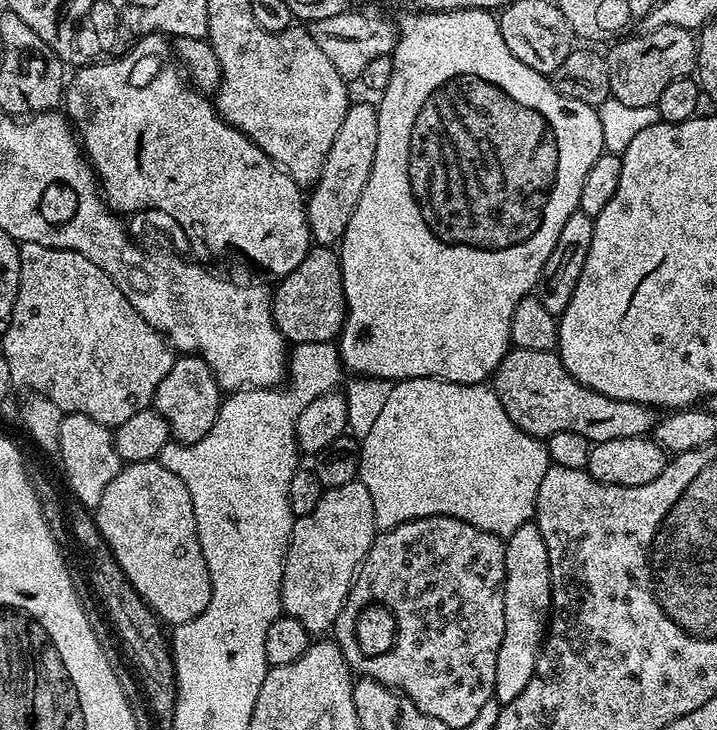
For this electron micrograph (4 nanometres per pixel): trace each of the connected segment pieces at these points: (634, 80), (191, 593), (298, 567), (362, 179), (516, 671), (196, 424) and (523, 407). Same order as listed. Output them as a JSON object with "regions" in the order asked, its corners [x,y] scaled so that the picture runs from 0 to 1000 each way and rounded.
{"regions":[[[[923,36],[911,44],[881,48],[861,53],[849,64],[855,66],[845,71],[851,96],[852,136],[868,140],[868,145],[914,142],[921,136],[923,123],[934,118],[934,112],[953,110],[969,100],[972,51],[961,40]]],[[[222,629],[173,636],[159,660],[153,660],[148,677],[142,677],[142,688],[137,688],[131,699],[131,711],[165,775],[170,775],[187,808],[192,808],[195,818],[225,851],[236,849],[240,858],[257,855],[261,849],[276,847],[276,841],[287,836],[296,799],[287,764],[282,764],[282,748],[276,742],[268,678],[248,649],[237,649]]],[[[501,655],[470,668],[459,668],[432,699],[432,704],[407,714],[407,741],[396,766],[396,790],[391,804],[395,837],[421,852],[431,868],[452,868],[474,848],[491,797],[508,771],[527,725],[516,671]]],[[[487,141],[483,163],[477,166],[477,173],[471,178],[471,189],[466,189],[466,200],[460,200],[460,211],[455,211],[449,238],[428,264],[430,312],[442,336],[473,336],[474,327],[483,321],[483,310],[488,310],[488,293],[494,293],[494,282],[499,282],[505,260],[510,260],[510,249],[522,227],[522,205],[527,205],[524,149],[523,141]]],[[[746,715],[722,721],[717,732],[707,736],[703,747],[703,862],[700,863],[700,885],[695,885],[695,907],[689,918],[689,956],[699,967],[717,962],[734,940],[739,940],[739,929],[748,926],[748,908],[753,900],[753,889],[764,864],[764,852],[770,836],[770,793],[767,792],[767,770],[762,759],[762,742],[756,742],[756,732]]],[[[252,486],[241,492],[237,512],[220,523],[215,549],[215,563],[226,567],[234,579],[238,601],[247,608],[269,608],[276,600],[287,600],[293,584],[304,573],[310,534],[293,507],[293,501],[279,488]]],[[[714,477],[700,490],[685,516],[683,529],[700,551],[700,562],[711,567],[711,578],[734,595],[763,600],[784,589],[812,595],[827,608],[856,600],[904,597],[915,585],[916,566],[902,553],[868,551],[845,545],[812,529],[791,507],[774,481]]]]}

